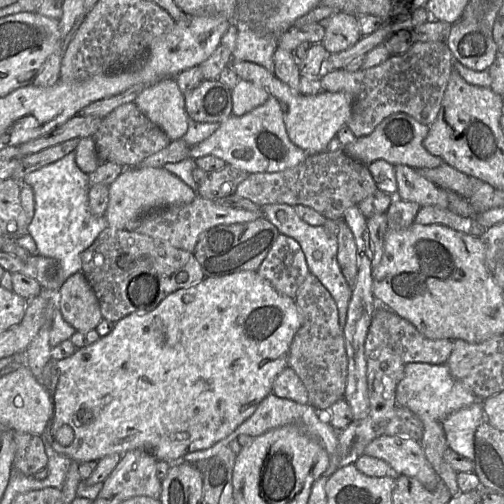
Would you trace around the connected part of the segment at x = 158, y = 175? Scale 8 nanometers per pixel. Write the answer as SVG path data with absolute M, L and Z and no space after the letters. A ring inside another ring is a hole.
M125 167L109 186L109 203L105 218L111 228L135 231L136 224L146 212L171 205L187 204L195 196L195 191L164 168Z

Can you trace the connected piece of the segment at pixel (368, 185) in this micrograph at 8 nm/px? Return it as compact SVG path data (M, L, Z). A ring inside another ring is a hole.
M330 146L327 151L313 154L296 166L278 172L255 172L243 180L236 188L235 194L251 200L262 207L271 203L285 203L289 205L302 204L313 208L327 219L339 220L349 207L358 205L362 200L377 190L367 165L348 156L342 146Z

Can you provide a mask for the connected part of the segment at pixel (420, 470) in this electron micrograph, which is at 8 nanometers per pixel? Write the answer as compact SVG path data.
M381 435L366 446L363 455L384 460L395 475L414 477L430 491L441 481L420 442L412 438Z

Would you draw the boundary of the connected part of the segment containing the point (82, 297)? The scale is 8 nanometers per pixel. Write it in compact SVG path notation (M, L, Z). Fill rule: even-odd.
M81 271L68 277L59 293L61 313L77 331L94 330L103 320L98 298Z

